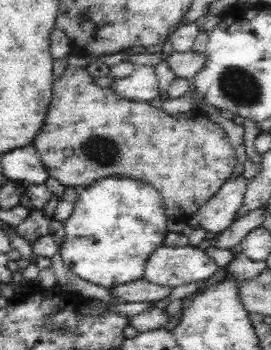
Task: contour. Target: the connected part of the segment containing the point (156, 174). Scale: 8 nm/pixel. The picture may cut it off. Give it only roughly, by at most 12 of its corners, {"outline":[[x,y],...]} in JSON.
{"outline":[[86,68],[31,139],[81,192],[107,175],[189,219],[233,173],[225,130],[119,98]]}

